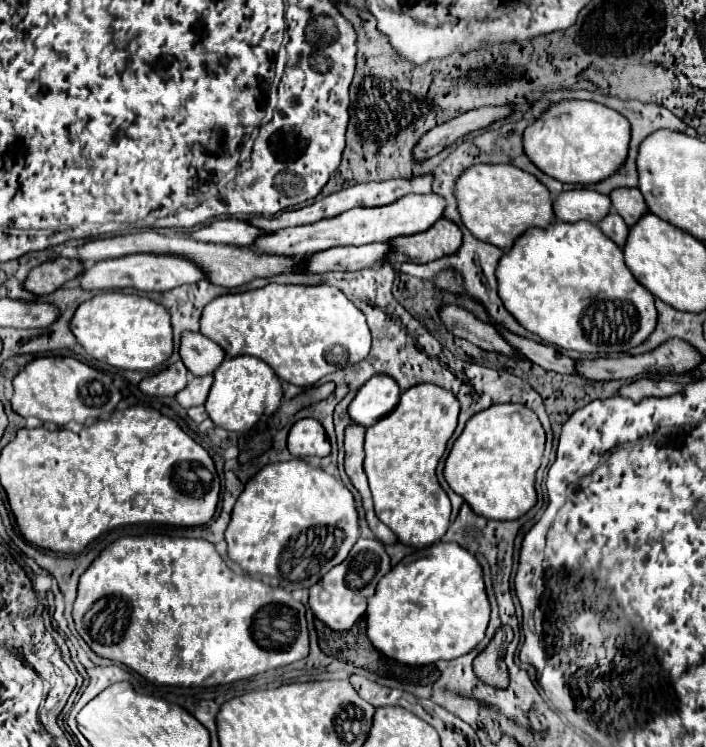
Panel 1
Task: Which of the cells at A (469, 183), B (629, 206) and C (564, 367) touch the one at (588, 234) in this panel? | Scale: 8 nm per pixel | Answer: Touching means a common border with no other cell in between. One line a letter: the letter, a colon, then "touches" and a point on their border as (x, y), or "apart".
A: touches (528, 229)
B: apart
C: touches (548, 343)

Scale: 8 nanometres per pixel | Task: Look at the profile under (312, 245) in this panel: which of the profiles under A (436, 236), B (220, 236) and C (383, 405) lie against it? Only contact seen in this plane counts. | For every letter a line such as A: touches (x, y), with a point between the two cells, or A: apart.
A: touches (419, 232)
B: touches (257, 238)
C: apart

